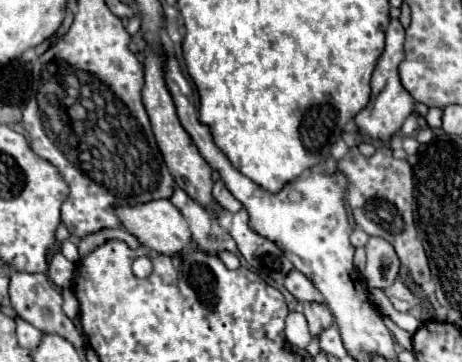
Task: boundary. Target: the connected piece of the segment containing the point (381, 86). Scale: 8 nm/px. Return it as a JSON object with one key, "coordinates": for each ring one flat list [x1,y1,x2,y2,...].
{"coordinates":[[390,20,390,26,386,30,386,48,384,54,378,60,378,66,372,74,372,100,370,104,356,114,354,124,358,128,360,134,370,136,372,140,380,140,380,142,390,142,394,138,394,134,400,130,402,122,416,112,416,100,404,90,404,86,400,84,398,78,398,64,404,60,404,28,400,24,400,20]]}

